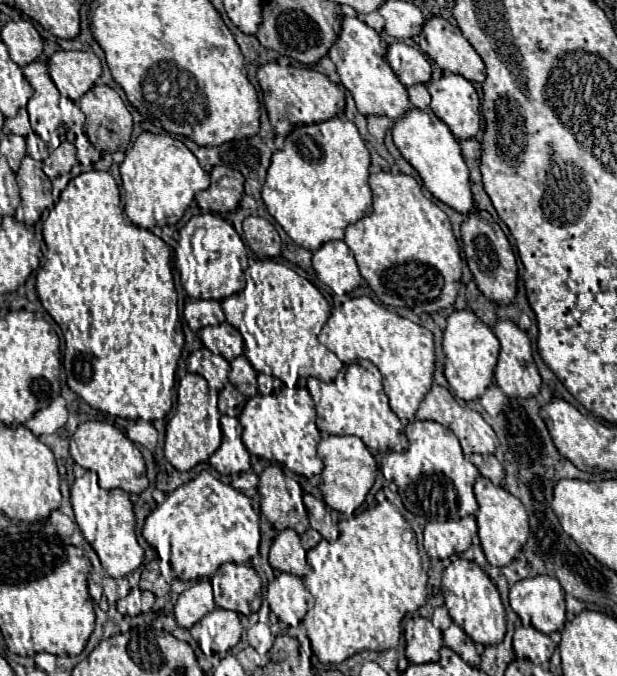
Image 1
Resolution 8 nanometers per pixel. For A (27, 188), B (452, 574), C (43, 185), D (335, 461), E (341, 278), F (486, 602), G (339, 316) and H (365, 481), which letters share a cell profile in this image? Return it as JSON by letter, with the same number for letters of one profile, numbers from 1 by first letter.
{"A":1,"B":2,"C":1,"D":3,"E":4,"F":2,"G":5,"H":3}

